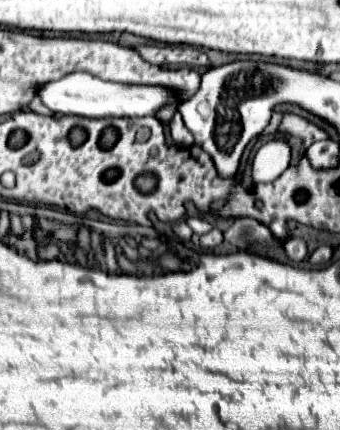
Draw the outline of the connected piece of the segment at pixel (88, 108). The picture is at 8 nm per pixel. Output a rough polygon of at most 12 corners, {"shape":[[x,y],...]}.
{"shape":[[87,72],[49,82],[45,106],[85,118],[153,116],[177,102],[159,86]]}

